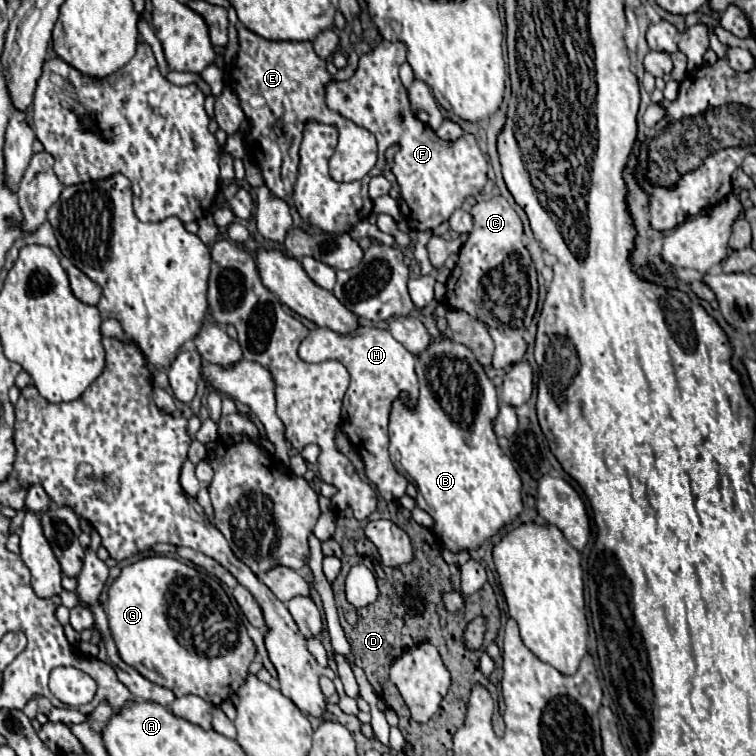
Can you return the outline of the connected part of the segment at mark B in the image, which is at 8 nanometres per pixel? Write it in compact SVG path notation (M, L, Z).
M440 339L440 341L434 341L430 345L430 349L422 355L422 357L416 357L416 373L418 373L418 381L420 381L420 399L418 399L418 407L414 411L408 411L404 405L402 405L402 399L398 399L394 405L392 405L392 415L390 415L388 431L390 435L389 451L391 460L393 463L400 463L406 470L397 470L403 473L410 483L417 487L418 485L418 497L416 497L416 503L420 509L424 509L432 519L434 519L434 527L436 527L436 533L442 541L442 545L452 551L452 553L462 553L462 551L474 551L474 549L480 549L490 537L494 537L502 527L510 525L516 521L516 517L522 513L524 505L522 505L522 481L520 481L520 475L516 473L510 457L500 449L498 441L496 441L496 433L494 433L494 419L498 417L498 397L496 397L496 389L492 385L492 381L486 377L482 365L478 365L478 361L474 361L470 349L466 349L464 345L458 345L450 339Z

